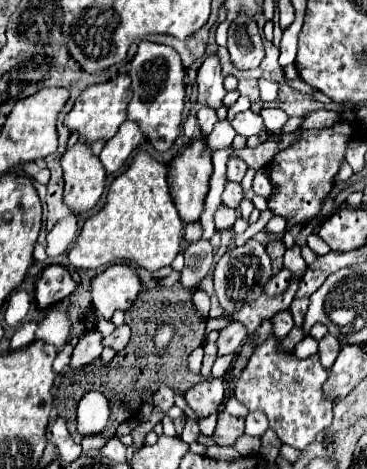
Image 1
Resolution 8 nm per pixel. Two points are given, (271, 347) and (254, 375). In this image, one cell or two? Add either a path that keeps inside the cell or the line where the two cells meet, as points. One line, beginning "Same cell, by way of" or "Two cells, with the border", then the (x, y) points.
Same cell, by way of (261, 353), (263, 372)

